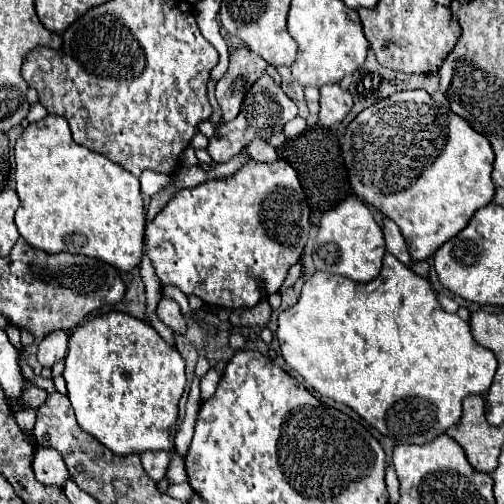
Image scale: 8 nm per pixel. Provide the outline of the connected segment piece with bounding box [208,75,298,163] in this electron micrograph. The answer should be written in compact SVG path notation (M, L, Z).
M262 75L260 81L250 87L244 103L242 103L242 109L238 113L236 119L232 119L230 123L224 123L216 137L210 139L210 145L208 145L208 153L212 155L212 159L216 163L226 163L230 161L232 157L236 157L240 151L244 151L244 147L248 143L252 143L252 139L268 139L276 133L282 133L284 131L284 125L298 117L298 107L296 103L280 89L280 85L276 85L272 81L270 75Z

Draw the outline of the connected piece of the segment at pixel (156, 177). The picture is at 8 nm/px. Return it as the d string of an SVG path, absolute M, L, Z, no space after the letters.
M144 171L140 175L140 183L142 183L142 193L146 193L148 197L154 197L160 191L168 189L170 185L174 185L174 175L156 173L156 171Z

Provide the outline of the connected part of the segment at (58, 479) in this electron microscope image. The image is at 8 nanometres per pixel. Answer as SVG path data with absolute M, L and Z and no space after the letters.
M38 447L36 449L32 467L34 467L36 479L44 485L64 487L64 483L70 477L68 467L64 467L64 461L60 459L60 455L54 449L48 449L48 447Z

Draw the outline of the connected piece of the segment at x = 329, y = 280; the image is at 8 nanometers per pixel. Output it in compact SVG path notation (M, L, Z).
M386 253L384 257L384 265L380 271L380 277L376 277L370 283L356 283L348 277L342 275L330 275L324 271L316 271L302 287L302 295L298 299L298 303L286 311L280 313L278 317L278 331L276 337L280 341L280 349L282 349L282 357L284 361L296 371L300 373L308 385L312 385L320 395L330 397L338 403L344 403L348 407L352 407L360 417L364 417L374 429L378 429L382 435L396 439L400 445L404 443L416 443L416 445L424 445L434 441L438 435L446 433L450 427L454 427L456 423L460 423L462 419L462 401L468 395L484 395L488 393L488 387L496 375L496 357L492 355L492 351L488 351L486 347L480 347L476 343L476 339L472 337L470 325L466 321L462 321L458 315L446 313L436 297L436 291L432 289L430 281L416 275L410 267L406 267L404 263L400 263L396 257L392 257L390 253Z

